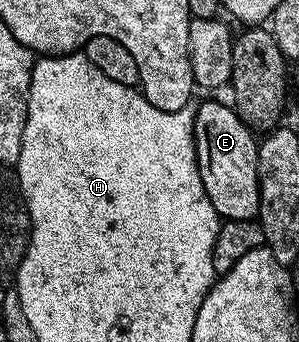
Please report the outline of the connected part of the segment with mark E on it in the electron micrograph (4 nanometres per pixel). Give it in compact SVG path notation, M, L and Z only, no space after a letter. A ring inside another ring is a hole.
M208 97L201 107L195 108L194 141L202 185L221 220L256 219L260 213L257 136L229 104L227 107L212 98L216 97Z

